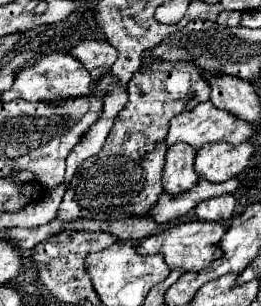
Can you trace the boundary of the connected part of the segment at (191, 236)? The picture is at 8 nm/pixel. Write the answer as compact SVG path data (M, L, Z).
M191 221L191 223L181 223L175 227L169 227L167 231L161 231L157 235L149 235L145 237L139 245L137 245L137 253L139 255L153 255L153 253L163 253L165 263L169 265L171 271L175 269L185 269L185 271L201 271L205 267L209 267L213 263L213 259L217 257L217 247L221 243L223 233L227 231L227 227L219 225L219 223L205 223L205 221Z

